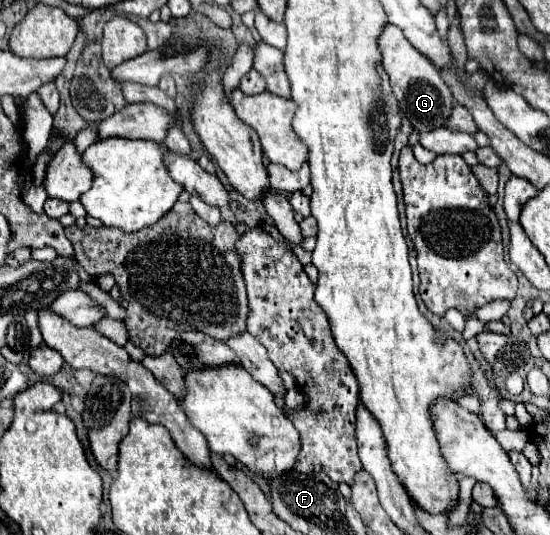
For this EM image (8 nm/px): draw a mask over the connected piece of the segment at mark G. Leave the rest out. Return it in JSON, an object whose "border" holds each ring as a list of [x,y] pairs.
{"border":[[[388,23],[382,29],[378,37],[378,49],[382,53],[382,63],[390,77],[394,97],[398,99],[398,107],[416,129],[410,135],[410,143],[414,145],[418,141],[418,131],[428,131],[428,129],[446,125],[446,119],[450,117],[450,111],[452,111],[452,93],[442,81],[440,71],[430,63],[426,55],[418,53],[418,49],[410,45],[410,41],[404,37],[404,33],[398,27]]]}

